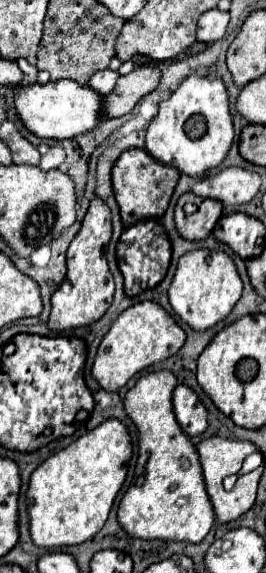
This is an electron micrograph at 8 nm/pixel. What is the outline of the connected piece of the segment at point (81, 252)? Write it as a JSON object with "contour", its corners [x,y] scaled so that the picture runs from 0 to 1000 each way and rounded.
{"contour":[[[353,344],[308,386],[301,407],[271,417],[256,431],[256,442],[248,442],[256,480],[233,490],[233,497],[211,504],[211,511],[195,515],[195,546],[180,557],[180,571],[195,578],[263,578],[263,574],[346,567],[414,536],[421,515],[429,515],[429,487],[398,455],[398,431],[406,431],[414,410],[421,410],[414,365],[398,361],[391,351]]]}

